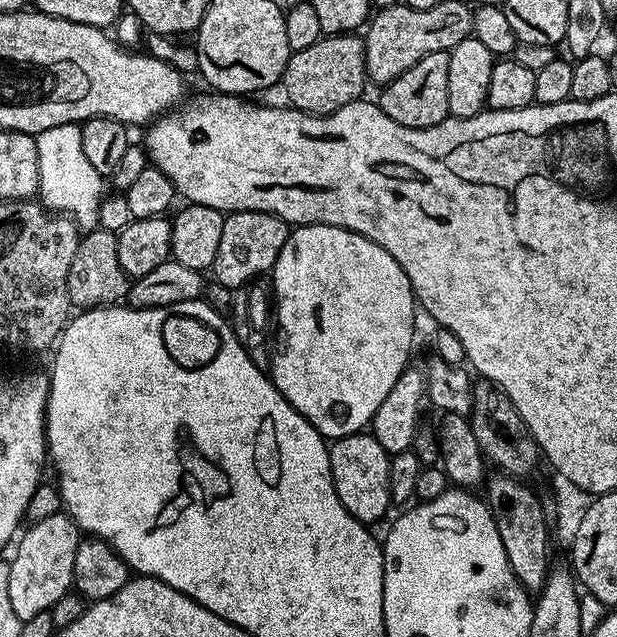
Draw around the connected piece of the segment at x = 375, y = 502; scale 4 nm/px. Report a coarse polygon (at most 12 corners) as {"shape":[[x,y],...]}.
{"shape":[[369,433],[329,447],[333,485],[358,523],[393,507],[391,456]]}

